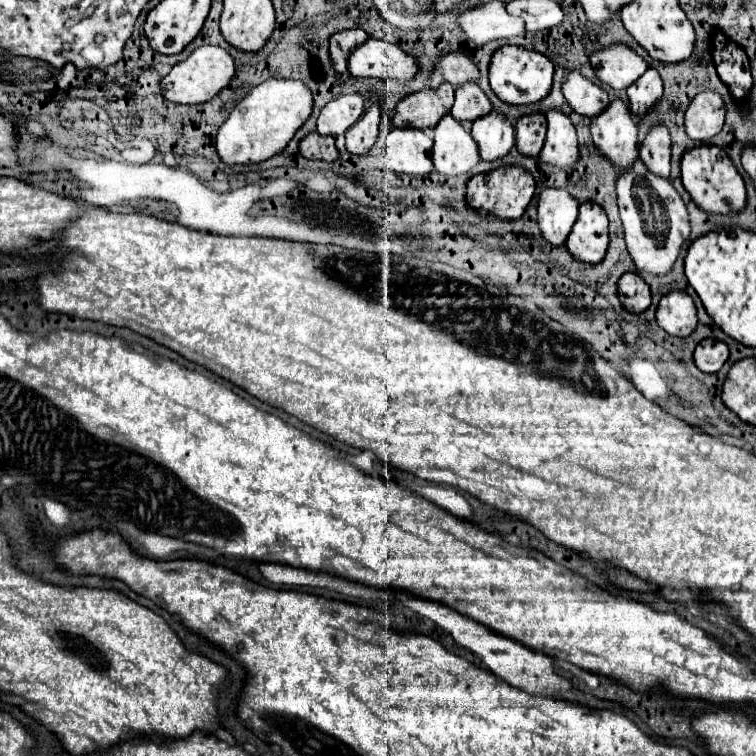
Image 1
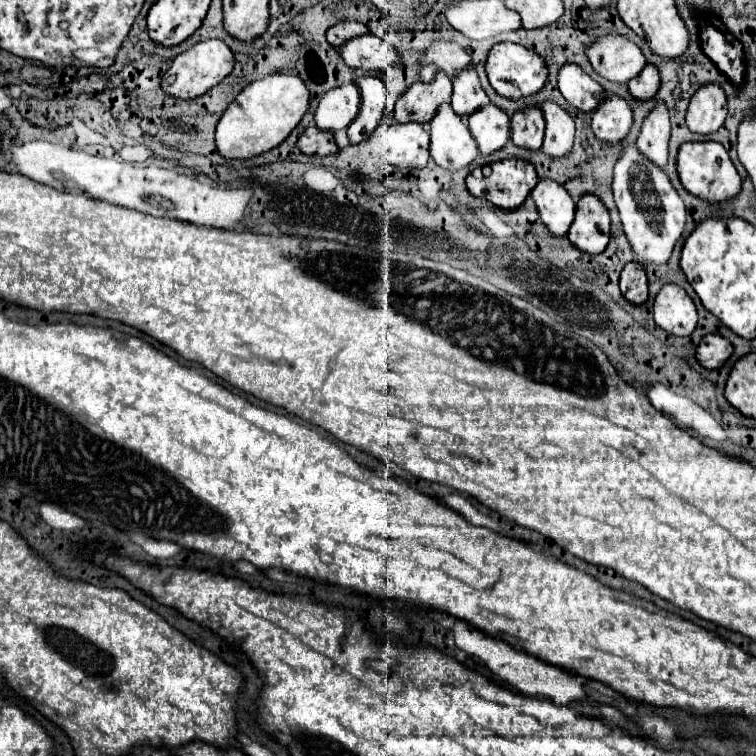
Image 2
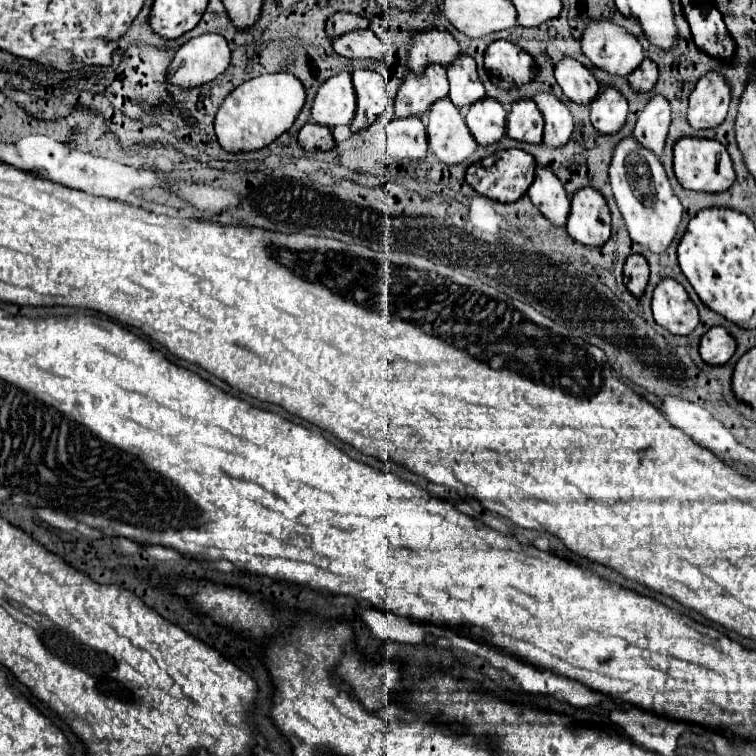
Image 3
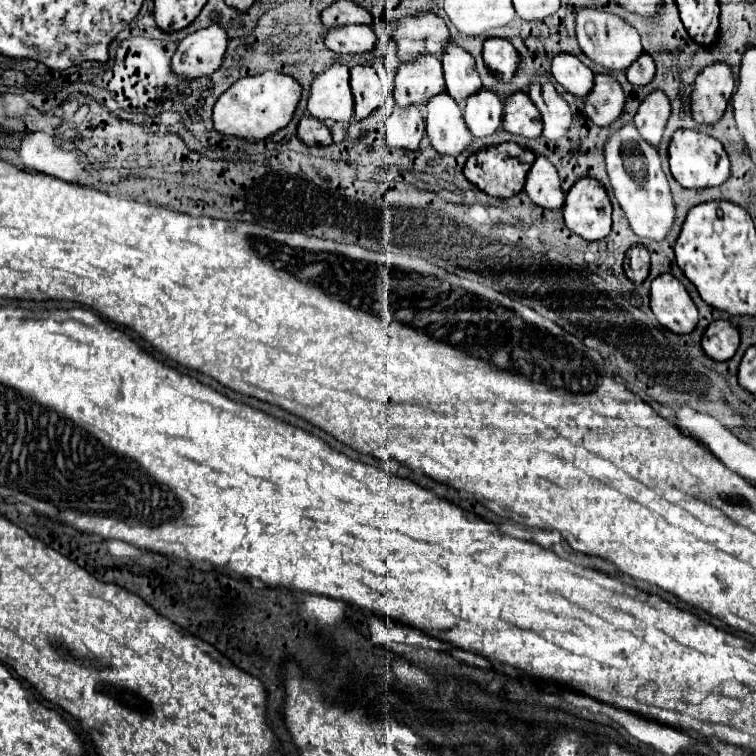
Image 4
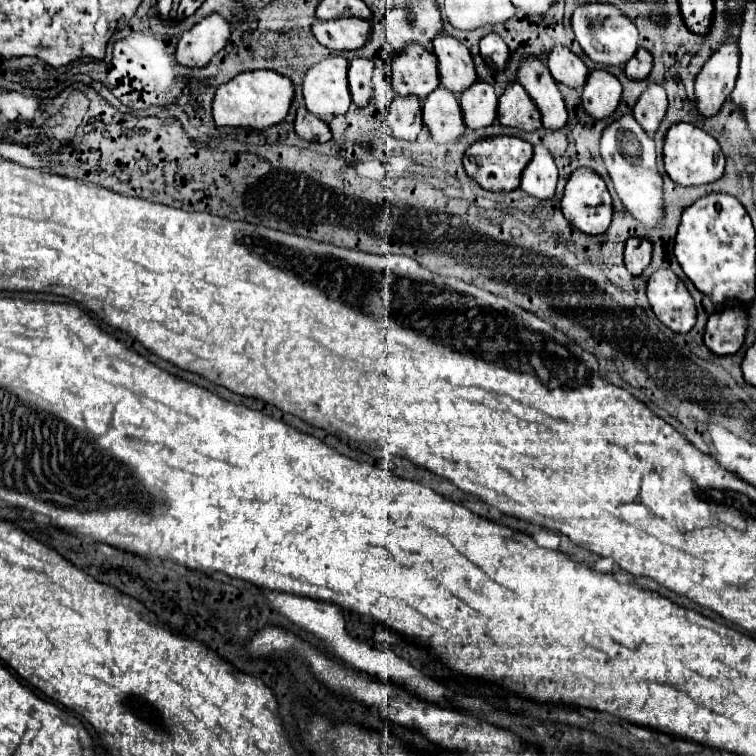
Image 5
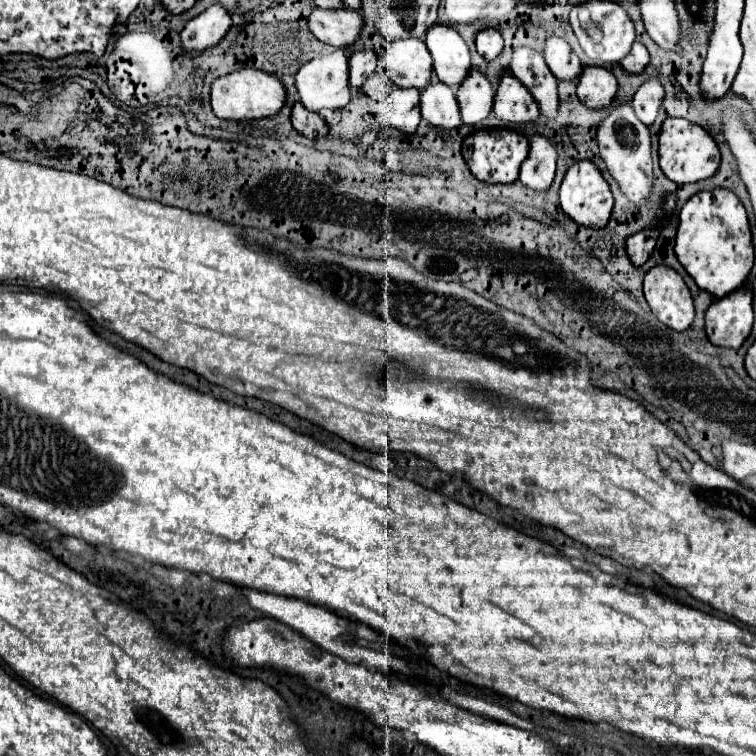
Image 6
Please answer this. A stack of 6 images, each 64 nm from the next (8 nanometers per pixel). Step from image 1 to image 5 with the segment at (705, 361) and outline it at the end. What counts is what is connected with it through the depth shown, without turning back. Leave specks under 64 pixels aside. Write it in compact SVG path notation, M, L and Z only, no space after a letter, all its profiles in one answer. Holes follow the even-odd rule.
M730 300L724 304L724 310L714 312L708 318L704 342L714 354L736 354L744 344L746 330L746 306L740 306L736 300Z

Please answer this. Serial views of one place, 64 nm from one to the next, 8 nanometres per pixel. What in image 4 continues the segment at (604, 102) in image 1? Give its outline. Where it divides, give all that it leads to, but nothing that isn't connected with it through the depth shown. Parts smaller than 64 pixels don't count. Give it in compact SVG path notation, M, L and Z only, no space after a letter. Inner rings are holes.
M570 52L554 54L552 76L566 92L574 96L586 96L592 90L592 70Z

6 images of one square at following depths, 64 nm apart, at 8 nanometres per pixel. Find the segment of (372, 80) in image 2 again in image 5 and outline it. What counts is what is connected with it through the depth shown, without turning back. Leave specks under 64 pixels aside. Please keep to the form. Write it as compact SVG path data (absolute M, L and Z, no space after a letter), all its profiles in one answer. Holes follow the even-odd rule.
M354 58L350 62L348 82L350 82L352 100L356 106L366 106L372 98L372 88L370 88L372 72L374 72L374 62L368 58Z

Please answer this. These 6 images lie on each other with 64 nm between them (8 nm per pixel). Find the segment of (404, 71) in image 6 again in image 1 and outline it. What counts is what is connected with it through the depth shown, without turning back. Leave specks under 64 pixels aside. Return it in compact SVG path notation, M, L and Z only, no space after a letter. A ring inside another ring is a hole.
M440 84L438 88L426 88L402 98L396 106L394 126L398 128L434 128L438 120L452 108L454 88L452 84Z

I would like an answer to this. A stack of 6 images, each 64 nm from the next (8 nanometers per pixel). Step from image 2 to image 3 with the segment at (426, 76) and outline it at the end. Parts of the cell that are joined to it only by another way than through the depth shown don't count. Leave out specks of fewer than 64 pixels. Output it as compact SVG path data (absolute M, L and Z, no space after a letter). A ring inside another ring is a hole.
M426 28L412 34L408 46L406 62L412 72L422 72L430 62L448 66L462 52L454 36L438 28Z

